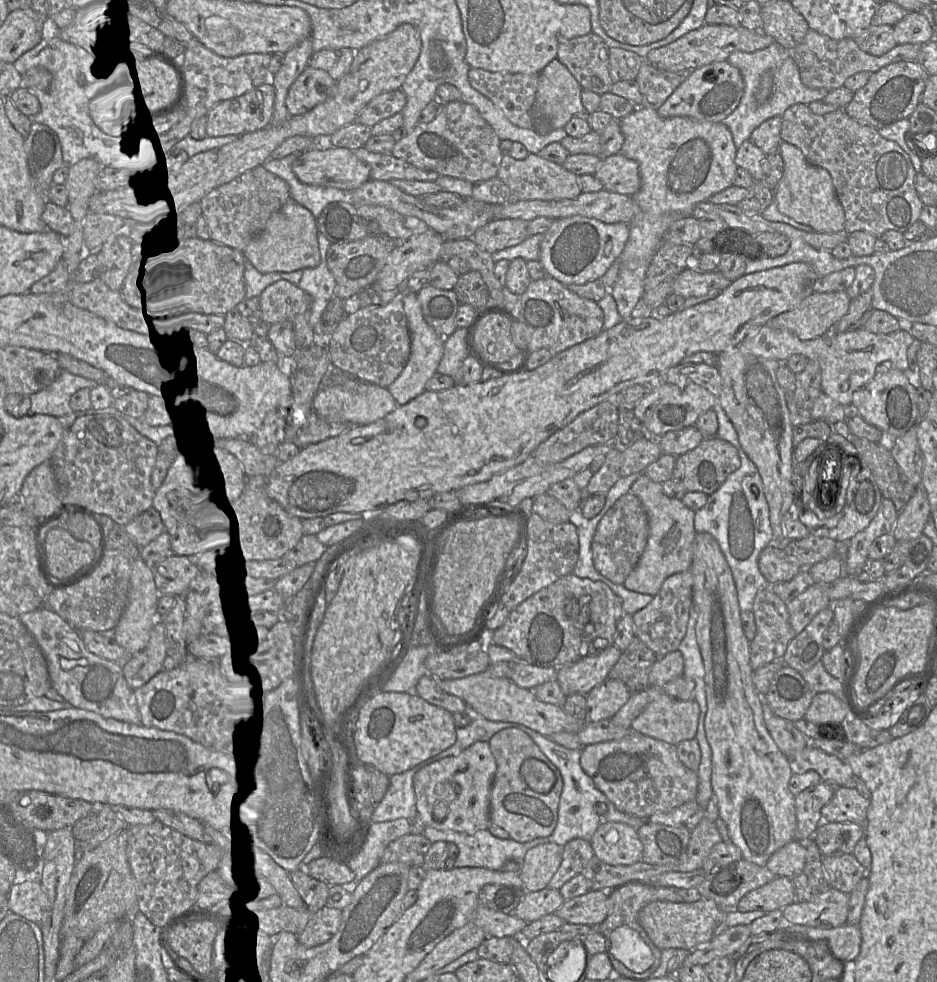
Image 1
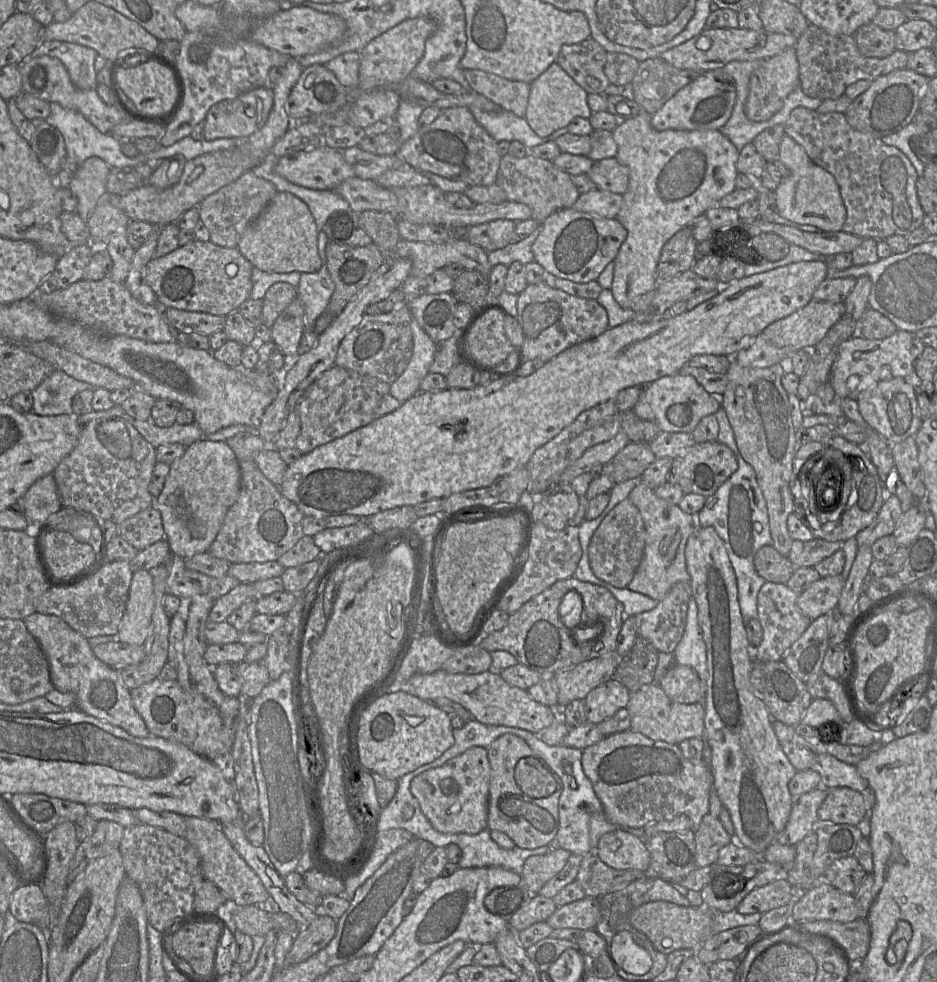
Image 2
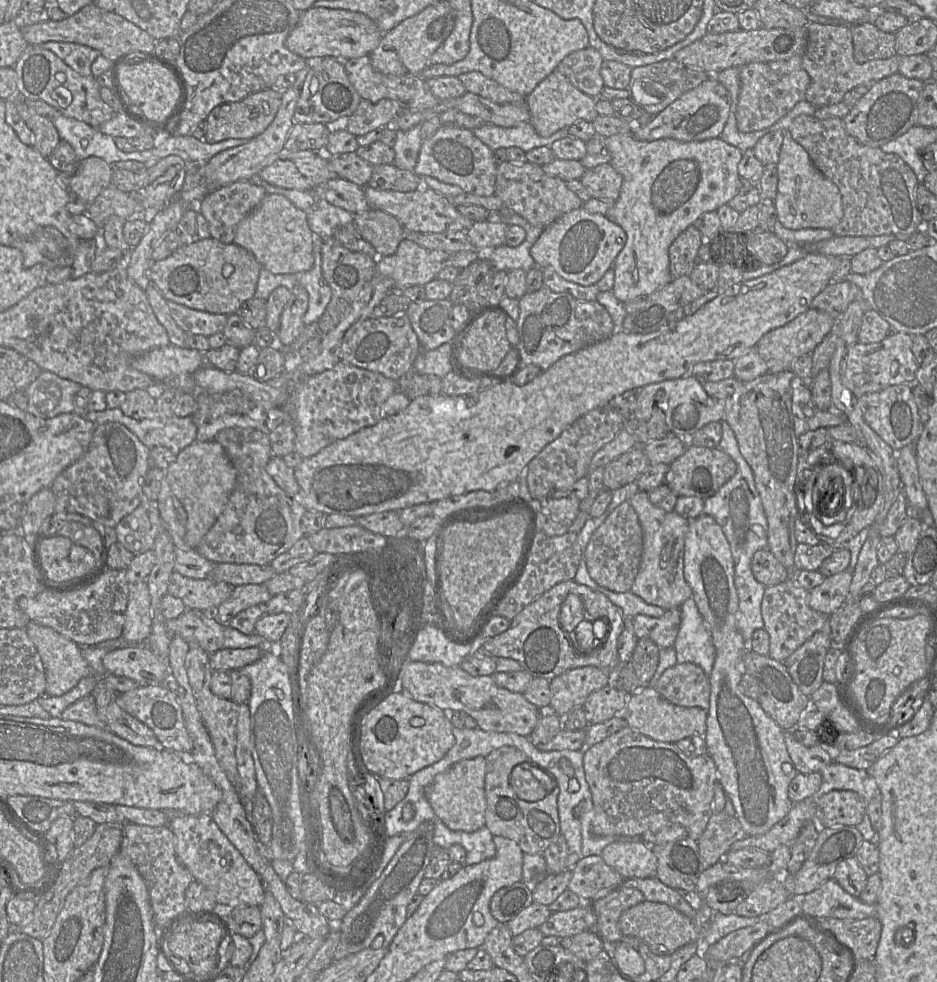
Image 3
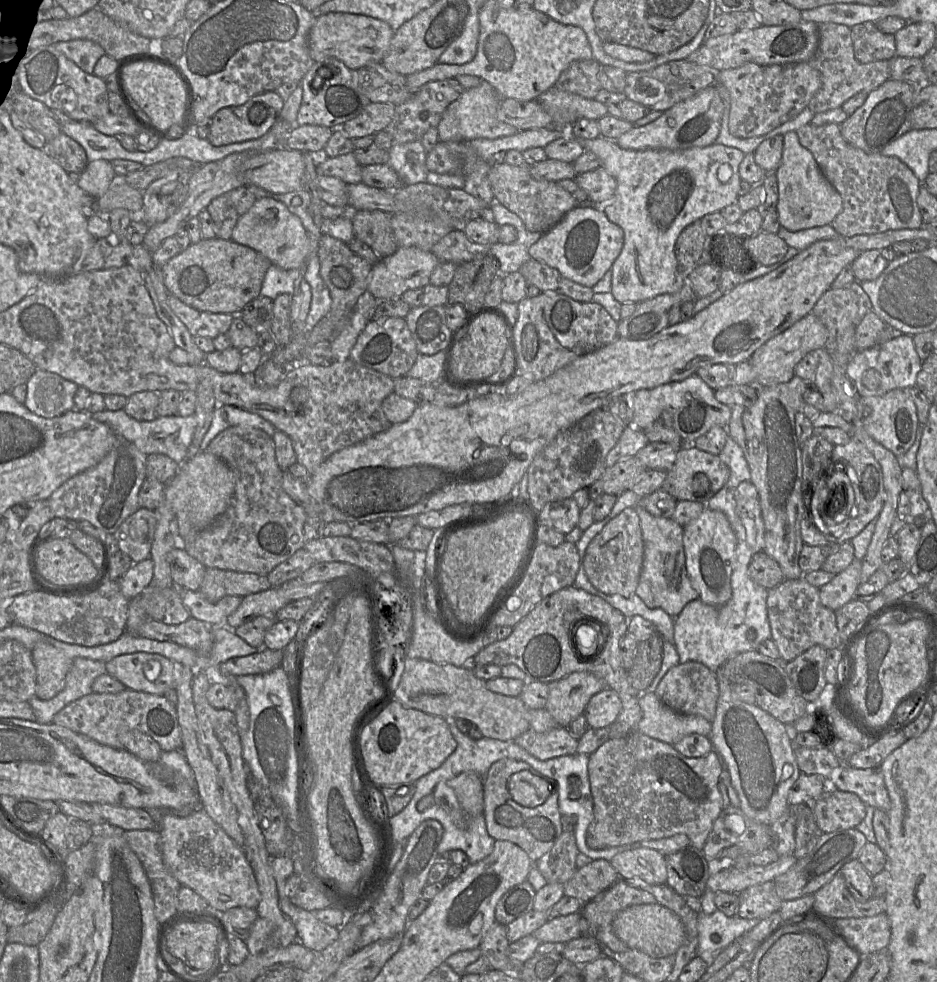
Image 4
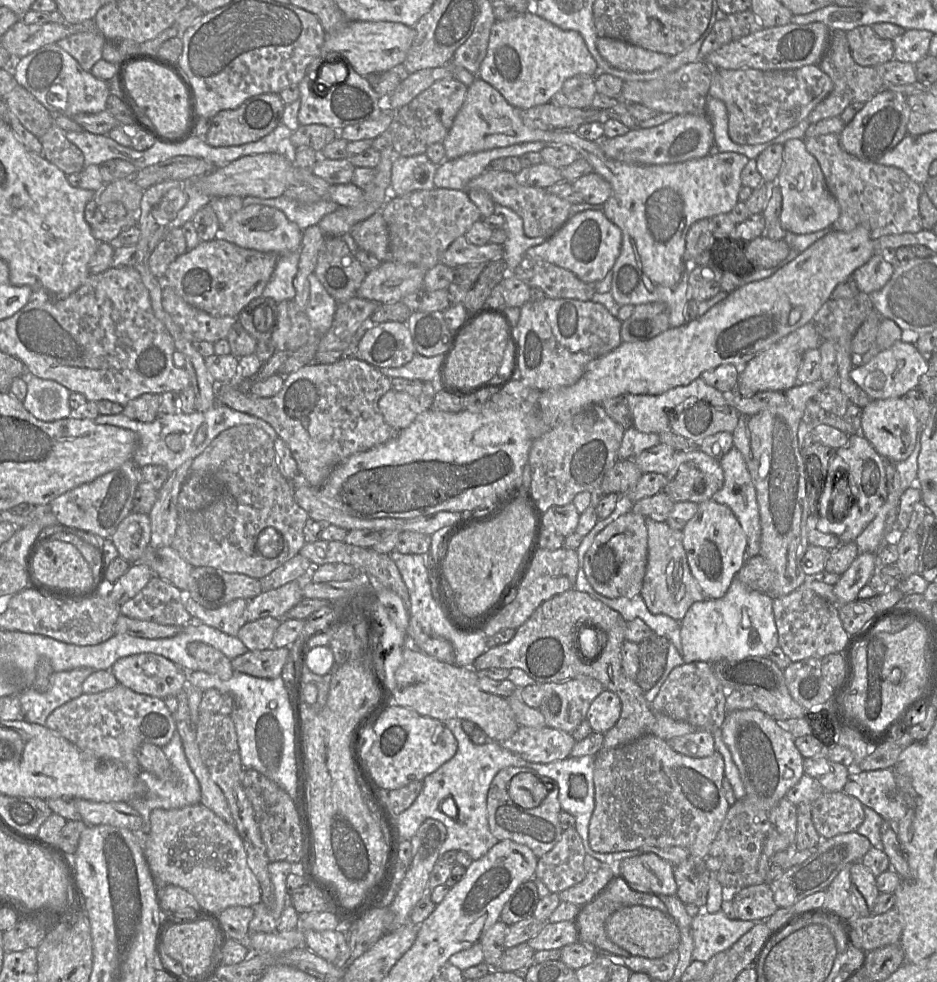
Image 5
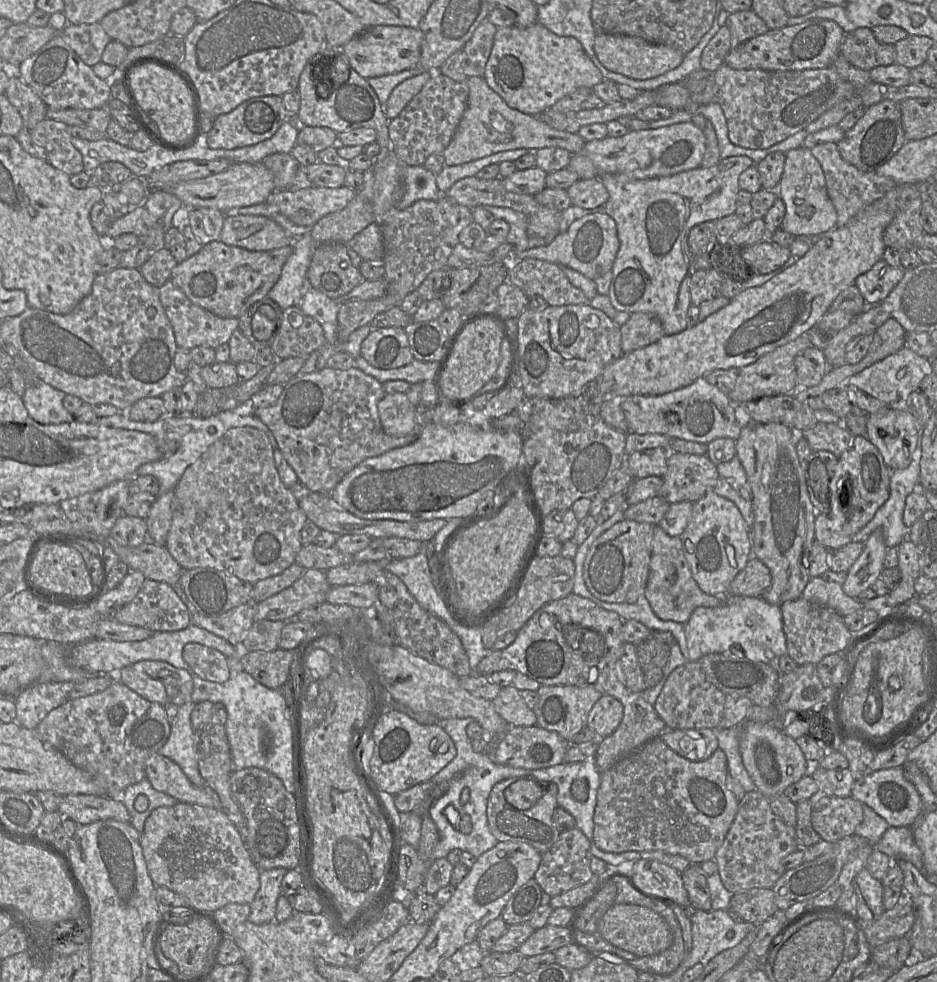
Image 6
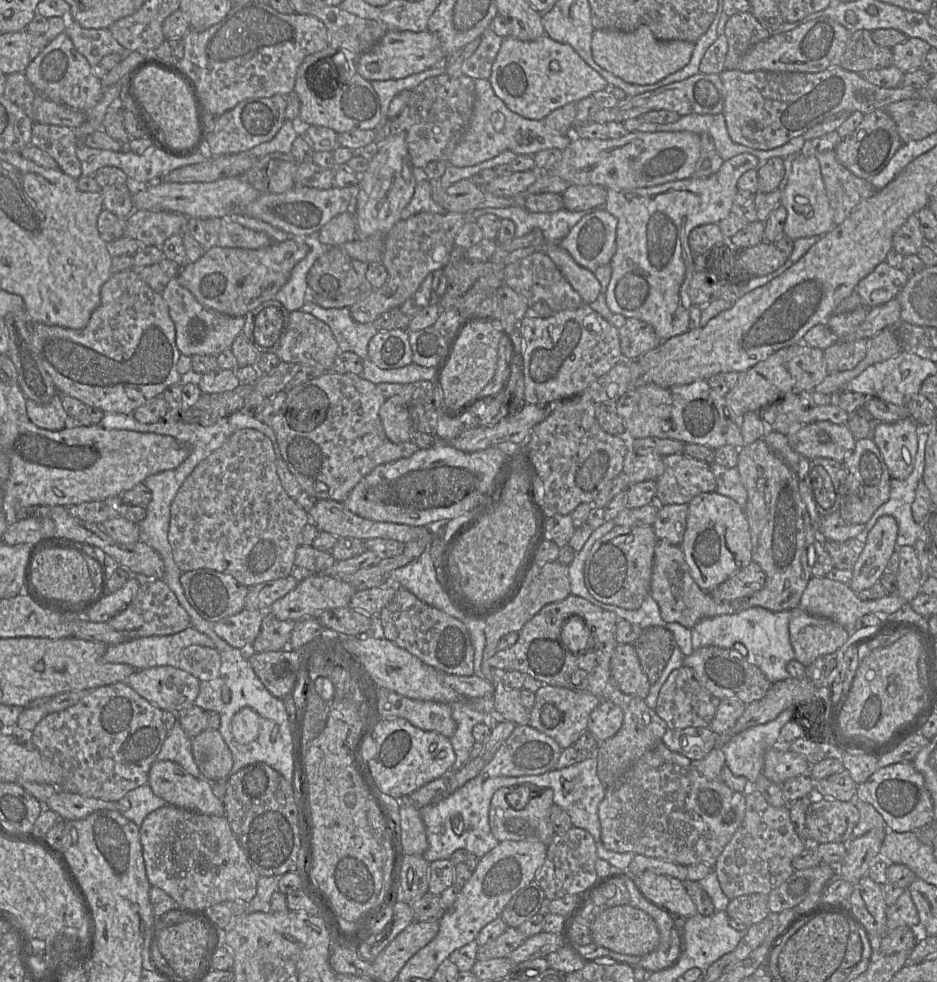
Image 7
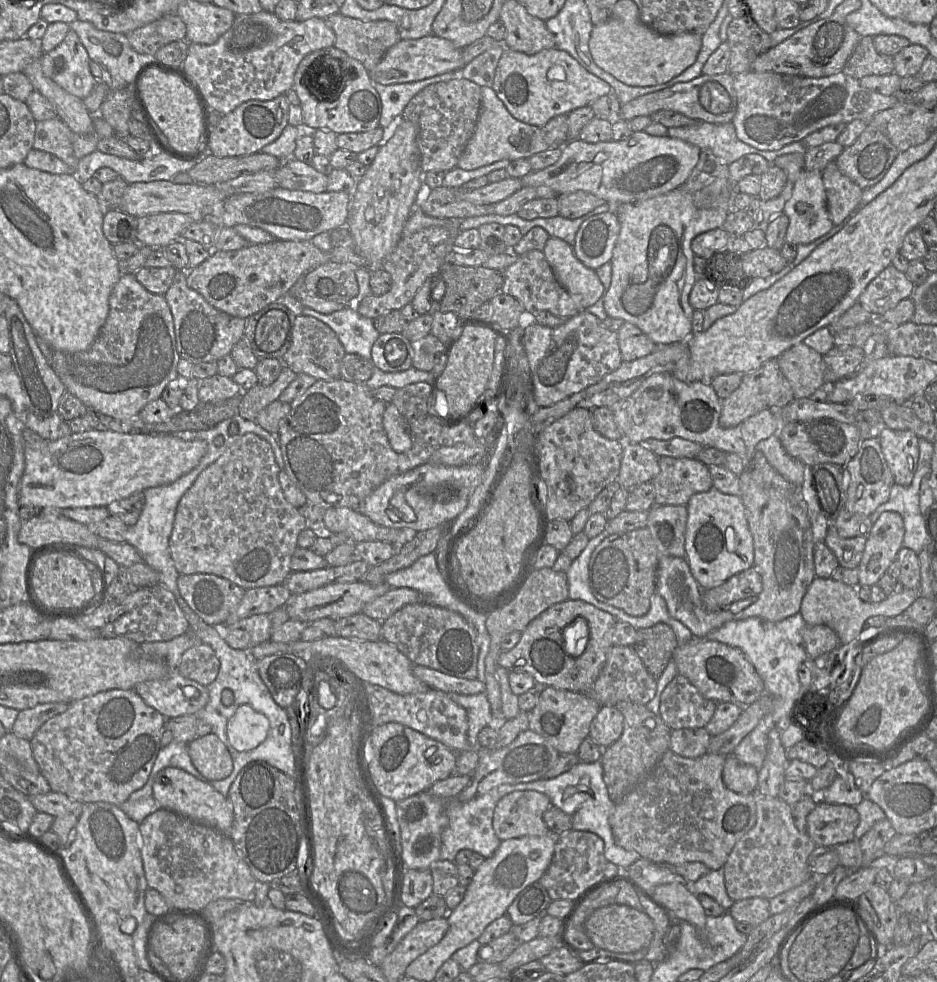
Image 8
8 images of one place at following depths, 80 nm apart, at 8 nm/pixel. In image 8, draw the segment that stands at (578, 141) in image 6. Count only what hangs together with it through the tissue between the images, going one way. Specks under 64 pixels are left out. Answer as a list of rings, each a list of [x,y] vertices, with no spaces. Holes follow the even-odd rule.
[[[481,87],[481,96],[482,104],[475,132],[458,161],[459,168],[473,170],[503,159],[528,159],[550,148],[544,141],[541,128],[515,119],[492,87]]]

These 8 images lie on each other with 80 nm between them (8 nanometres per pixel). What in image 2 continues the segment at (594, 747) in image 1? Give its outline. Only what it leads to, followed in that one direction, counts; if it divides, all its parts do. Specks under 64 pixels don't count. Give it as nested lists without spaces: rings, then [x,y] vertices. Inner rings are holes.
[[[629,729],[606,736],[598,743],[583,749],[581,763],[603,806],[606,819],[620,828],[643,828],[649,823],[672,820],[685,814],[691,819],[692,830],[695,831],[703,816],[709,812],[712,772],[703,760],[686,759],[677,744],[653,740]]]

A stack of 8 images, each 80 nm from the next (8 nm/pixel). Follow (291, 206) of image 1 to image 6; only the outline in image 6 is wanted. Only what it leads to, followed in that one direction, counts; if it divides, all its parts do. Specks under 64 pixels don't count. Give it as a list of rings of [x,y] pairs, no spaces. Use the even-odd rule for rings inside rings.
[[[226,214],[219,240],[248,251],[271,251],[292,245],[294,239],[267,217]]]

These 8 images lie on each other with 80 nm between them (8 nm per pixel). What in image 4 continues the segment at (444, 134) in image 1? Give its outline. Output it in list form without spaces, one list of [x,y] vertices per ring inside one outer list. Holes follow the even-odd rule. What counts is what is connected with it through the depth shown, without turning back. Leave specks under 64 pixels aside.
[[[438,142],[431,151],[427,152],[426,167],[429,172],[462,176],[465,179],[464,191],[488,205],[495,200],[488,179],[491,168],[487,161],[474,152],[469,142]]]

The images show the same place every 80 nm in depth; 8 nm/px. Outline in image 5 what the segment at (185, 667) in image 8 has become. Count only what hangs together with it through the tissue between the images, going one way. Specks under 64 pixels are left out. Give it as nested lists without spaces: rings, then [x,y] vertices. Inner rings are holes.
[[[192,642],[187,647],[188,653],[196,660],[199,671],[217,676],[228,681],[234,669],[231,661],[222,652],[202,642]]]

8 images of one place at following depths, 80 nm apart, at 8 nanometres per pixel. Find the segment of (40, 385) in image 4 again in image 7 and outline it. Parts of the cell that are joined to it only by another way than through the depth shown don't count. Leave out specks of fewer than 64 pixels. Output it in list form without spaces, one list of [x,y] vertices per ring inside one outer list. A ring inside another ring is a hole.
[[[57,393],[48,404],[44,405],[27,399],[26,411],[31,422],[51,431],[73,427],[73,417],[70,417],[63,409],[61,398],[62,394]]]

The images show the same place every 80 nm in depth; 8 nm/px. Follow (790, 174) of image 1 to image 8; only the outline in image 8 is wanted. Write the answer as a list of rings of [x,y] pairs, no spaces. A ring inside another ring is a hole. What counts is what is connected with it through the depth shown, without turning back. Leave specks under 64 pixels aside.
[[[803,169],[795,181],[792,195],[785,203],[783,213],[788,217],[789,224],[785,234],[785,242],[808,244],[825,235],[833,227],[826,203],[826,193],[821,171]]]

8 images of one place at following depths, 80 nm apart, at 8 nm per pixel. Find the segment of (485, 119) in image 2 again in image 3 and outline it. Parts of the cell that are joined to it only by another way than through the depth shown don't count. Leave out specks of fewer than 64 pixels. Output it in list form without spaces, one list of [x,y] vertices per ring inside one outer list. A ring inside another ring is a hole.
[[[529,122],[509,128],[484,123],[481,127],[474,129],[473,133],[492,151],[498,148],[518,147],[528,152],[541,146],[550,147],[554,141],[569,136],[568,130],[563,128],[549,137],[542,137],[537,134]]]

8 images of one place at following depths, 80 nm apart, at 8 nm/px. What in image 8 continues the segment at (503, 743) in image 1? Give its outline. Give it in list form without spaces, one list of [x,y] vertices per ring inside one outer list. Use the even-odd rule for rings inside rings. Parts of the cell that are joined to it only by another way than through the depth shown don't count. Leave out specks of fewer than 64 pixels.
[[[515,791],[505,795],[494,809],[495,834],[501,841],[548,834],[543,814],[551,805],[549,797],[537,791]]]

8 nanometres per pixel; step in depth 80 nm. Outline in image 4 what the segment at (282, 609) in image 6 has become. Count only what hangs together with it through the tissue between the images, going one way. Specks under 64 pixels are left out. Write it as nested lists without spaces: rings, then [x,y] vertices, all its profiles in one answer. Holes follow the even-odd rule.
[[[280,587],[250,594],[243,597],[239,607],[228,617],[226,626],[235,629],[258,616],[275,617],[276,613],[291,601],[293,600],[284,596]]]

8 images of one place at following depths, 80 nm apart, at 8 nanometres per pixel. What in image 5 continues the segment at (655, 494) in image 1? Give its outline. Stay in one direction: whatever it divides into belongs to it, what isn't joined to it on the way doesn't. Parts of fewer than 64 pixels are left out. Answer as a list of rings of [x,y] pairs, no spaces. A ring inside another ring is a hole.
[[[645,518],[648,532],[646,572],[640,595],[653,614],[664,614],[680,622],[689,607],[707,599],[691,574],[683,547],[683,533],[669,527],[665,522]]]

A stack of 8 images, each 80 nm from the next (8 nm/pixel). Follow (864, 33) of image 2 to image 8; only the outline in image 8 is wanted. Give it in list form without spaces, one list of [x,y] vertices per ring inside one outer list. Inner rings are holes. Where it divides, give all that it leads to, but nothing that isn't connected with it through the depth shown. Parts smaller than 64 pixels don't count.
[[[862,36],[842,71],[856,79],[869,75],[887,75],[894,72],[894,58],[877,52],[873,37]]]

